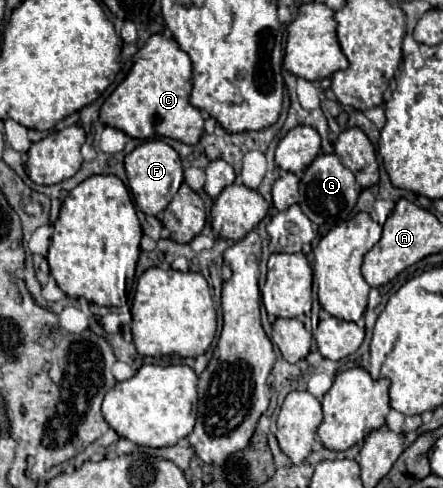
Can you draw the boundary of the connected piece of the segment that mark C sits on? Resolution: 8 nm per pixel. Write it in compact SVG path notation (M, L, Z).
M161 34L151 36L133 56L133 68L127 78L111 92L101 106L101 122L125 132L131 138L173 138L183 144L197 144L203 134L203 114L189 104L191 60L179 50L177 42Z

